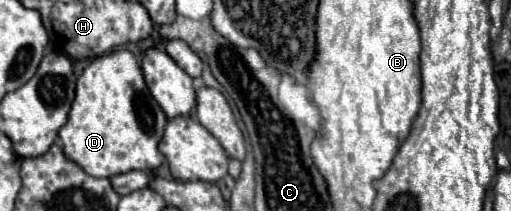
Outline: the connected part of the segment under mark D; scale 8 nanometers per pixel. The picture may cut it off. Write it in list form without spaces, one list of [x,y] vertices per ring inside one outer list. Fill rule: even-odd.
[[[113,51],[93,59],[77,77],[75,99],[59,139],[65,155],[91,177],[113,177],[133,169],[153,171],[165,161],[157,149],[165,123],[167,115],[149,95],[137,57],[131,51]]]

